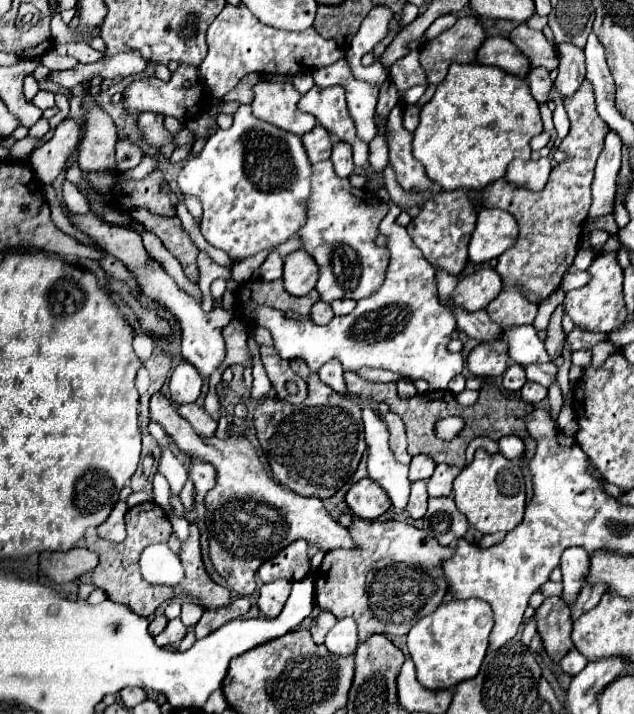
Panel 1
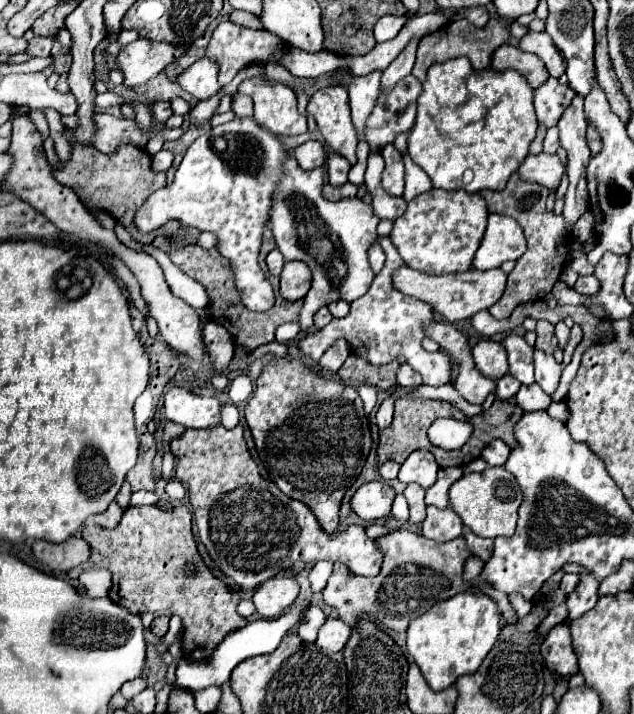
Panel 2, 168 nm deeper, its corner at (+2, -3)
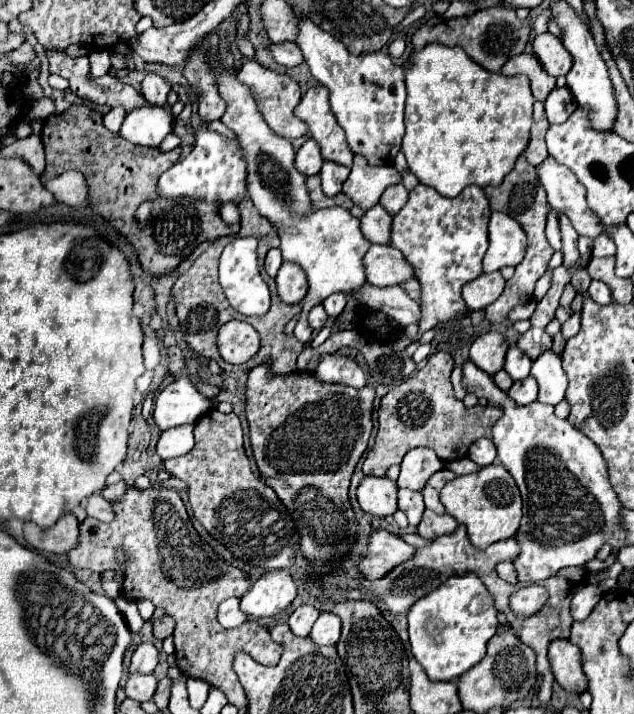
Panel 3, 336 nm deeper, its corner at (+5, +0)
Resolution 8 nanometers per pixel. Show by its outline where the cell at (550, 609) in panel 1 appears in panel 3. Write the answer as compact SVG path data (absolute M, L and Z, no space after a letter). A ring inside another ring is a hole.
M568 639L550 641L548 661L556 683L560 683L566 691L586 691L586 681L582 675L584 671L580 667L580 649L574 643L570 643Z

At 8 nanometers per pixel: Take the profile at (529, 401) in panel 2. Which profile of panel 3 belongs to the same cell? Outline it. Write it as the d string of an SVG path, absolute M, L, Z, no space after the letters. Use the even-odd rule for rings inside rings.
M530 375L530 377L522 379L522 381L514 381L514 385L508 391L508 397L512 401L516 401L518 405L534 403L538 399L538 383L536 383L536 379L532 379L532 375Z

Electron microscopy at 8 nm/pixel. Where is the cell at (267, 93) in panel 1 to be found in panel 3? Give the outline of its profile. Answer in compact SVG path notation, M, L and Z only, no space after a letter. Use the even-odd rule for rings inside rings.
M252 59L242 65L242 69L238 71L236 77L238 77L244 85L250 87L252 97L254 97L254 101L256 101L256 105L258 105L258 111L262 113L262 117L264 117L266 123L268 123L268 127L270 127L276 135L286 137L286 139L296 139L296 137L302 137L302 135L308 131L306 123L294 115L294 107L300 103L300 87L298 87L298 83L296 83L292 77L288 77L288 75L278 75L278 73L274 73L274 71L270 71L270 69L266 69L266 67L262 67L260 63L256 63L256 61L252 61Z

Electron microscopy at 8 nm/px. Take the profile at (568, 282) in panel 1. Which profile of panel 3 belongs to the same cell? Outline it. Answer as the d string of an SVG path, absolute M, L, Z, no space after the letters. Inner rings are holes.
M592 281L588 293L590 293L590 297L592 297L596 303L600 303L600 305L608 305L608 303L612 301L610 291L608 291L608 287L606 287L602 281Z

